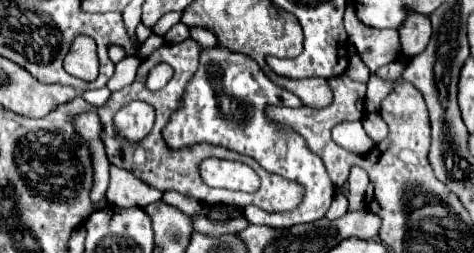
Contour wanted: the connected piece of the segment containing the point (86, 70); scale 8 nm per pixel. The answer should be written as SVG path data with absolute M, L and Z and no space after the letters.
M80 35L74 39L66 59L64 69L70 75L82 79L82 81L94 81L98 77L98 55L96 55L96 43L92 39L86 39Z

